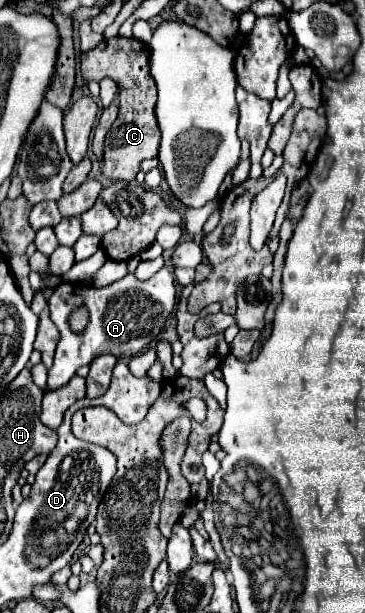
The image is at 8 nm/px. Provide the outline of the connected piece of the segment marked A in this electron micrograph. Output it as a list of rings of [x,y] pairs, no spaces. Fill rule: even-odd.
[[[162,267],[148,281],[138,281],[134,275],[126,275],[124,279],[114,281],[106,287],[92,287],[86,283],[60,283],[48,297],[48,305],[52,321],[60,333],[64,333],[56,349],[54,365],[48,371],[48,389],[58,389],[66,385],[82,365],[90,365],[98,355],[112,353],[114,357],[134,357],[142,353],[156,339],[166,317],[176,305],[174,275],[168,267]],[[82,305],[90,313],[90,323],[86,325],[84,333],[74,333],[70,329],[70,315]]]

